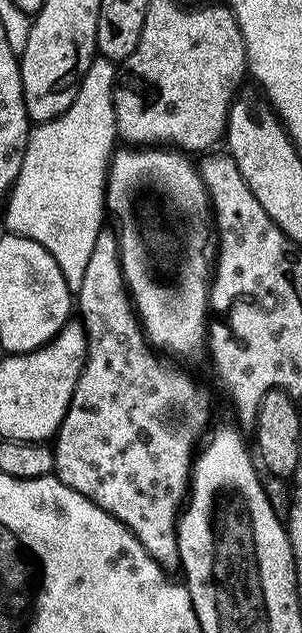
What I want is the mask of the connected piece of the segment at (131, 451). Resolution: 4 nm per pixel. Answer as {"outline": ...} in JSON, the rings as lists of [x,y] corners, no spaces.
{"outline":[[[100,233],[92,245],[92,262],[88,262],[84,286],[76,293],[76,308],[79,313],[82,311],[80,320],[88,337],[88,355],[86,369],[78,379],[78,388],[56,437],[56,475],[68,485],[78,482],[74,480],[114,480],[108,503],[110,515],[141,542],[157,564],[173,569],[173,564],[175,567],[179,563],[178,522],[188,500],[198,439],[210,420],[210,412],[205,402],[198,400],[198,388],[188,377],[173,372],[153,356],[122,274],[120,240],[115,233]]]}

